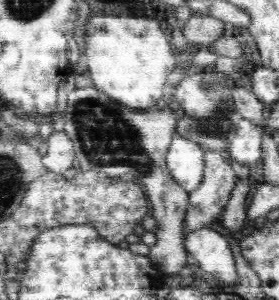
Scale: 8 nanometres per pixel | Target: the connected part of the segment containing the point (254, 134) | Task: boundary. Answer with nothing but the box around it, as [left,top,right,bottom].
[228,118,263,174]

